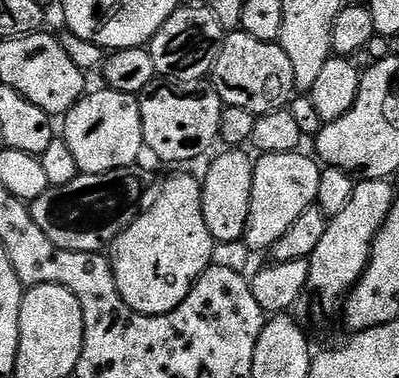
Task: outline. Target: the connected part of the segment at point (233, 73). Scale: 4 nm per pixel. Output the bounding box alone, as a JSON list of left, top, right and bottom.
[211,30,297,117]

